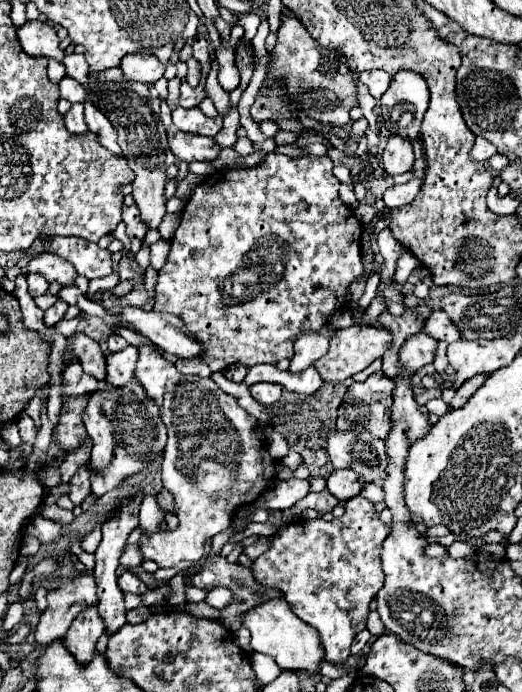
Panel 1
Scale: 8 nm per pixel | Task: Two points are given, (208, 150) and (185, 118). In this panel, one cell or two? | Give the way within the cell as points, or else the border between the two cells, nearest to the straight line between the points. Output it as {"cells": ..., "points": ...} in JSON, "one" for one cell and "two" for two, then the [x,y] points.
{"cells":"two","points":[[171,111],[171,119],[174,123],[174,126],[177,129],[182,130],[182,132],[189,132],[190,134],[201,134],[202,136],[214,138]]}

